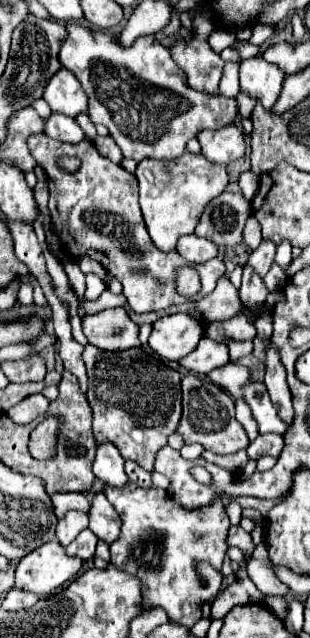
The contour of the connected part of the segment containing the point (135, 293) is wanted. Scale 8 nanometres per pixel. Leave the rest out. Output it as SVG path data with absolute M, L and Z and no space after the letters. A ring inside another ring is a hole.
M44 133L30 135L28 137L28 149L36 163L44 169L48 175L48 189L50 189L50 211L52 221L58 225L58 233L64 239L64 247L72 257L90 255L92 259L100 261L108 273L118 277L118 281L124 287L124 297L128 299L128 305L136 313L146 311L158 311L170 305L180 305L186 301L200 301L204 295L214 291L216 281L220 275L224 275L224 263L220 259L210 259L208 263L196 263L192 265L202 281L202 289L194 297L182 297L176 293L174 287L174 275L176 267L190 265L184 257L180 257L176 251L160 251L154 247L140 207L138 207L138 181L134 175L126 173L120 165L112 163L110 159L104 159L92 141L84 143L60 143ZM62 157L78 157L80 169L76 173L66 173L60 169L58 161ZM132 269L148 269L144 275L132 273Z

